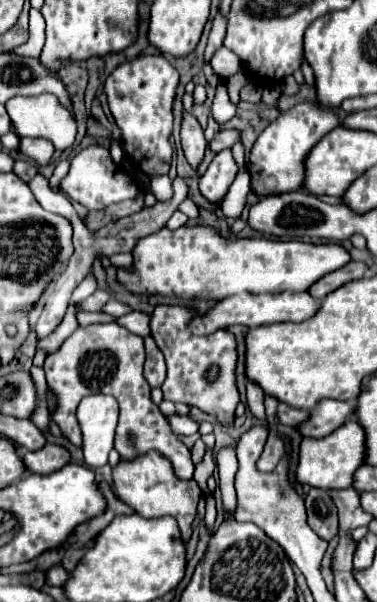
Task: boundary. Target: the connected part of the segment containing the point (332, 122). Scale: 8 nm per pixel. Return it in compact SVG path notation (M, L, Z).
M300 102L288 112L280 114L256 140L248 172L252 176L252 188L258 194L280 194L280 192L292 192L302 186L304 178L304 158L310 152L310 148L330 130L338 126L338 114L334 110L322 110L312 102Z

